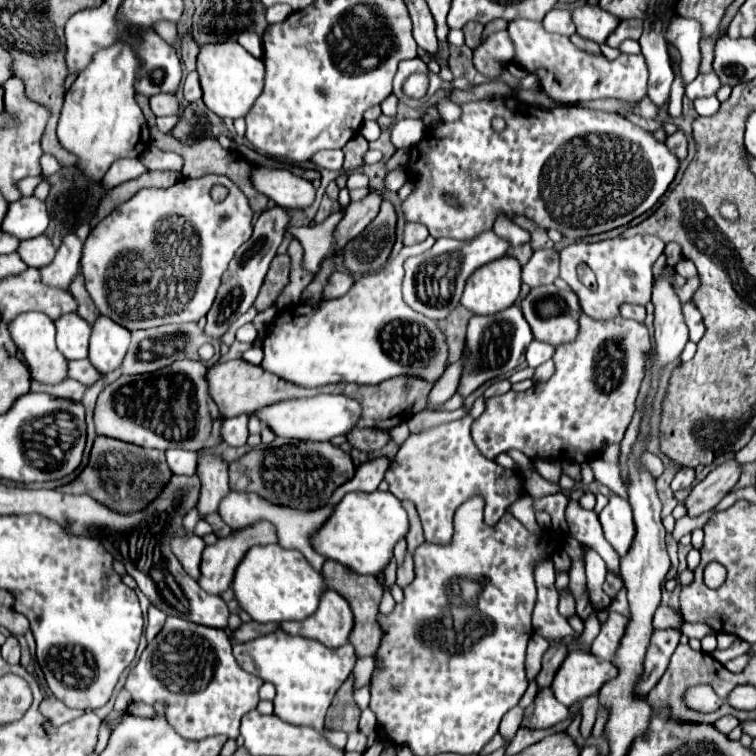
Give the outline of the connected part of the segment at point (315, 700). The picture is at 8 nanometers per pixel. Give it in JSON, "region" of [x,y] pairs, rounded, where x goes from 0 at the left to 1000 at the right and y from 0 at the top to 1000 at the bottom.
{"region":[[[373,831],[336,844],[323,852],[310,852],[310,870],[315,881],[347,899],[354,899],[365,910],[362,944],[389,960],[410,960],[429,971],[429,947],[444,918],[444,913],[463,894],[471,868],[463,852],[452,857],[434,857],[421,847],[384,841]]]}

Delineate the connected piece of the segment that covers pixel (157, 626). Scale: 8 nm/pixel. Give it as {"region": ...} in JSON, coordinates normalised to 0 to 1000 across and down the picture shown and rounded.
{"region":[[[198,802],[198,807],[196,807],[196,828],[193,828],[193,847],[196,847],[196,849],[201,849],[204,841],[214,833],[217,820],[220,820],[220,812],[212,810],[209,804]]]}

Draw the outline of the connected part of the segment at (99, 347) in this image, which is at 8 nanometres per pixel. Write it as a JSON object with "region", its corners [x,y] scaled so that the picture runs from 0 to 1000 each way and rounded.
{"region":[[[130,418],[122,429],[119,444],[119,471],[116,476],[135,495],[148,492],[161,479],[172,455],[172,439],[146,423],[143,418]]]}

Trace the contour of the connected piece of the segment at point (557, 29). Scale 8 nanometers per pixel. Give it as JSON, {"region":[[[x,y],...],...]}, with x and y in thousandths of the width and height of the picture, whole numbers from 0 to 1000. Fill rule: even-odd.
{"region":[[[741,11],[728,13],[720,21],[717,34],[722,37],[722,42],[733,42],[733,45],[743,45],[743,48],[757,48],[759,45],[759,32],[754,26],[751,13],[741,13]]]}

